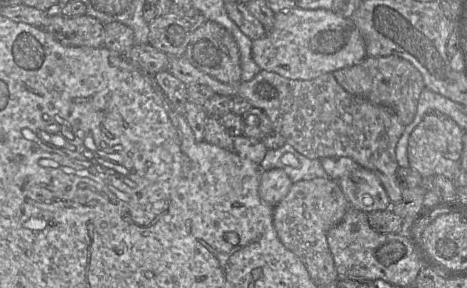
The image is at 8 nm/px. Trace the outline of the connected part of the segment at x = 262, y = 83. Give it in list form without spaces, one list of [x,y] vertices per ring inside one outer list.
[[[168,56],[168,69],[173,76],[189,86],[201,84],[208,86],[216,94],[229,97],[240,96],[250,102],[252,107],[261,109],[270,119],[272,129],[280,133],[286,143],[302,155],[311,159],[325,157],[350,157],[359,166],[374,172],[380,179],[392,203],[402,199],[403,188],[397,179],[399,165],[396,160],[396,146],[405,126],[390,108],[374,104],[364,98],[347,93],[335,80],[332,73],[323,74],[311,80],[292,80],[274,72],[261,70],[252,80],[236,84],[222,83],[194,67],[185,56]]]

